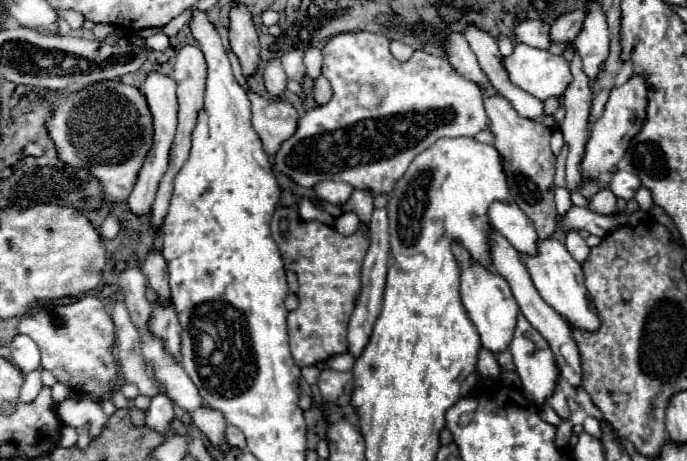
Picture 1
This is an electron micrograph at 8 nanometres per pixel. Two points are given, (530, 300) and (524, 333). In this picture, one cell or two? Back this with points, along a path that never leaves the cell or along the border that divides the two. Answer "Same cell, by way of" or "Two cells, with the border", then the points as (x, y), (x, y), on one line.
Two cells, with the border (520, 312), (543, 336), (543, 339), (547, 340), (552, 354), (555, 356), (561, 381)

